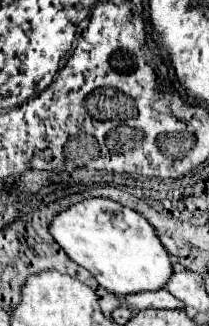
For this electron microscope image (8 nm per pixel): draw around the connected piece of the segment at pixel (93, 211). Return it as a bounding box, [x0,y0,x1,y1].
[50,199,172,297]

